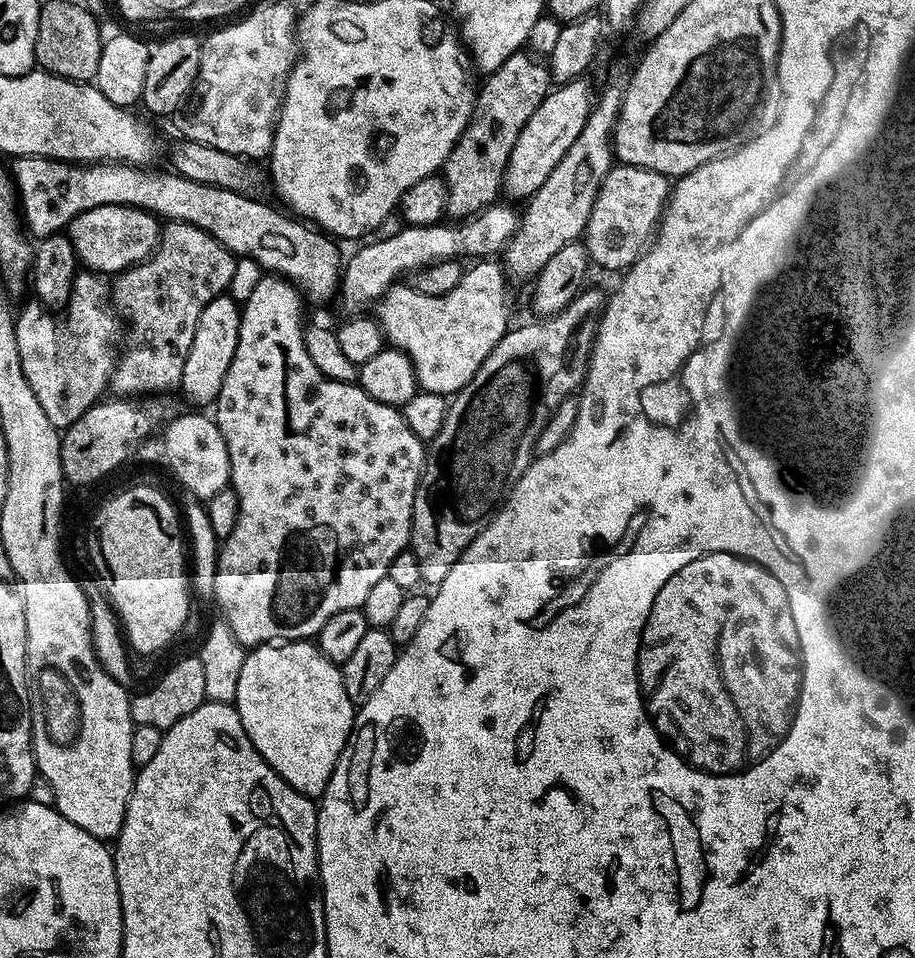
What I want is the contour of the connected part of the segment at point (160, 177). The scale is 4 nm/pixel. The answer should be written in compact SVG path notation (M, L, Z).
M17 156L11 161L10 175L16 189L18 212L22 217L23 227L29 237L37 241L56 233L63 233L75 216L86 210L94 210L98 206L113 204L114 206L134 206L163 218L165 221L181 220L190 222L206 234L218 238L222 246L232 251L233 256L245 256L258 262L265 273L283 276L291 280L309 301L328 300L337 295L342 275L342 256L336 249L337 241L333 237L293 218L275 212L268 204L260 200L252 200L251 195L244 195L234 190L222 189L206 182L191 181L173 170L152 172L151 167L135 164L66 164L62 160L51 160L45 156Z

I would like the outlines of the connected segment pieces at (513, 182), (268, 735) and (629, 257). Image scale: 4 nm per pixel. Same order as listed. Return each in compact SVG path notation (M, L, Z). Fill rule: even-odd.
M581 78L553 87L536 107L534 114L530 114L526 126L515 133L514 148L510 150L504 171L502 192L505 197L513 196L508 198L523 201L533 196L542 182L550 178L550 170L554 170L554 166L562 162L562 154L566 154L566 150L574 146L574 138L582 134L582 126L586 126L586 118L591 114L594 103L594 92L592 96L586 81L587 79Z
M311 639L253 647L242 662L242 674L238 674L238 694L234 707L250 742L254 742L258 754L262 754L268 765L303 796L323 796L338 758L348 744L354 719L354 705L350 698L346 698L341 669L330 662L330 658L323 656Z
M633 164L613 166L594 198L594 206L584 228L582 243L588 249L589 261L595 267L597 264L608 272L616 272L615 274L627 270L653 239L660 218L664 215L669 191L669 177L654 170L646 170Z

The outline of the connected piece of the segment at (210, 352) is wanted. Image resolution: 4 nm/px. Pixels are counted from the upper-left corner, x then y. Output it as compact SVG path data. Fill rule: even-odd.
M225 294L214 298L206 310L202 310L202 318L198 318L198 326L194 326L194 342L190 342L190 354L186 354L186 366L182 366L182 378L179 391L184 391L184 396L189 400L189 405L204 406L200 404L215 405L218 394L222 390L222 382L226 382L226 370L230 370L230 358L234 358L234 350L238 350L238 330L240 329L241 305L233 300L231 295Z

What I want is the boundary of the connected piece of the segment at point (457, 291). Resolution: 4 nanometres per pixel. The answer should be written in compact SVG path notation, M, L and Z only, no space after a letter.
M492 258L473 264L476 265L465 271L450 294L422 294L414 286L407 288L407 283L400 282L389 288L375 305L374 316L385 341L408 355L416 371L416 383L425 392L460 392L509 331L508 288L504 285L503 267Z

